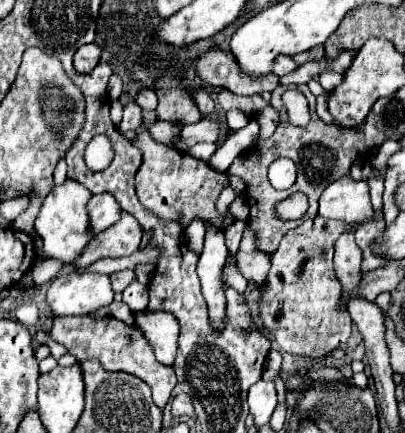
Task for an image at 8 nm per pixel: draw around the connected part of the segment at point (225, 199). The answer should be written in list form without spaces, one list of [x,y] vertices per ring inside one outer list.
[[[231,187],[223,189],[217,201],[217,210],[220,213],[225,213],[228,205],[239,196],[239,194]]]

